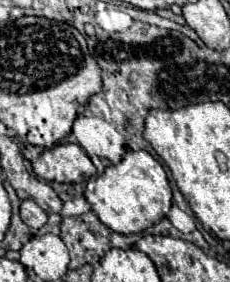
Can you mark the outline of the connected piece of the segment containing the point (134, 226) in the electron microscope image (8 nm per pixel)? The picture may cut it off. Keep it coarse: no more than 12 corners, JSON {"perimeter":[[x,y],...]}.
{"perimeter":[[128,150],[84,198],[118,234],[168,214],[172,190],[158,160]]}

